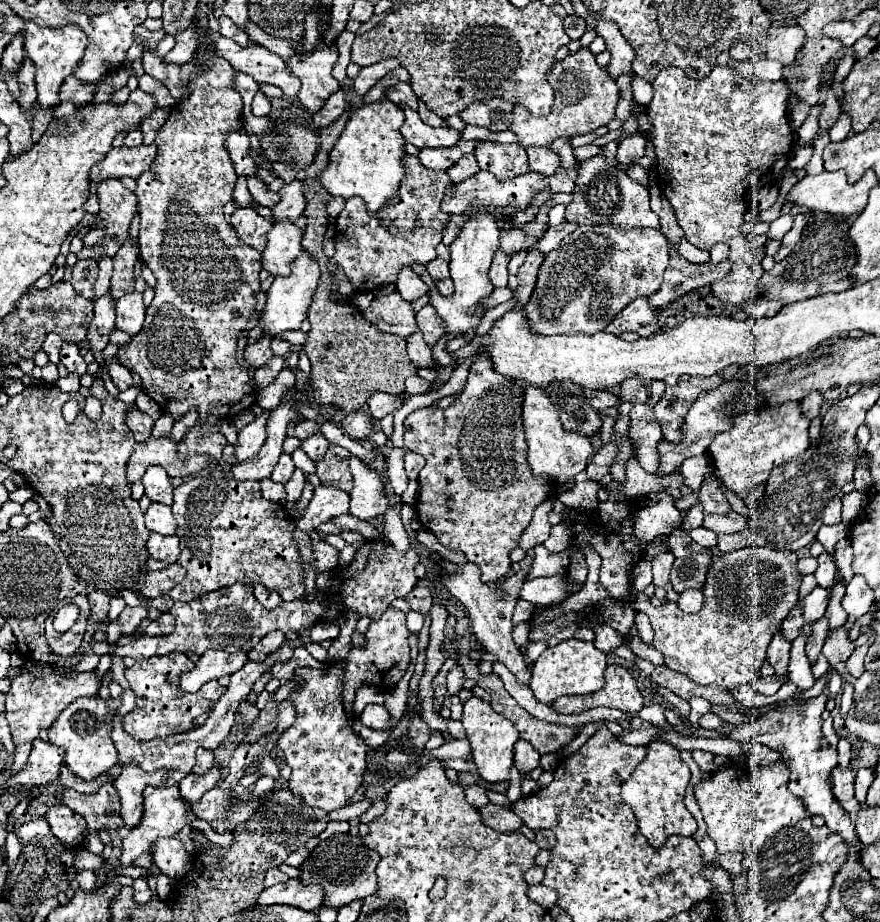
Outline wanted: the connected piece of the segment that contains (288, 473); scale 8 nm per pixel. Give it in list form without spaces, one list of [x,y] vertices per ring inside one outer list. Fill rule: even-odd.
[[[282,453],[280,455],[278,465],[276,465],[276,469],[274,469],[274,473],[272,473],[272,481],[274,483],[288,483],[290,481],[290,477],[292,477],[292,473],[294,473],[294,461],[292,461],[292,457],[288,455],[288,453]]]

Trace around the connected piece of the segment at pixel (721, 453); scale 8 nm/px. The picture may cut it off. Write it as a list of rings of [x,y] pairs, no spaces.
[[[794,401],[780,407],[766,407],[752,415],[736,415],[732,419],[732,429],[718,433],[708,447],[716,477],[720,477],[722,485],[736,497],[746,499],[758,483],[766,483],[774,467],[804,455],[810,447],[808,425],[810,421],[802,415],[800,403]]]

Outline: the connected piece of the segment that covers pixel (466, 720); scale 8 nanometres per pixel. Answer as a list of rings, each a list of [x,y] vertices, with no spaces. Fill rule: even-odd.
[[[472,697],[464,703],[462,725],[466,729],[466,739],[470,741],[474,763],[478,767],[478,775],[488,783],[500,783],[510,779],[510,767],[514,761],[514,743],[518,741],[516,727],[504,717],[498,715],[486,701]]]

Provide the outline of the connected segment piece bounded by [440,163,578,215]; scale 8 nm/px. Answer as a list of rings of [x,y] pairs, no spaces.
[[[576,163],[576,167],[570,169],[570,171],[566,171],[566,169],[560,167],[560,169],[556,171],[556,175],[550,175],[550,177],[542,177],[542,175],[536,173],[536,171],[530,171],[530,173],[526,173],[526,175],[520,175],[520,177],[508,179],[508,181],[496,181],[496,177],[490,175],[488,171],[478,171],[474,177],[468,177],[466,181],[448,187],[446,193],[444,193],[444,199],[442,199],[440,209],[442,209],[444,213],[448,213],[448,215],[452,215],[452,213],[466,215],[466,213],[468,213],[468,207],[472,207],[472,205],[474,205],[476,209],[486,209],[486,211],[490,211],[490,213],[494,213],[494,215],[500,215],[502,209],[508,207],[508,205],[516,205],[518,211],[524,211],[524,209],[530,205],[530,199],[532,199],[538,191],[542,191],[542,189],[548,189],[548,191],[552,191],[552,193],[560,193],[560,191],[572,193],[572,191],[574,191],[574,185],[576,185],[576,183],[574,183],[574,181],[576,181],[576,175],[578,175],[578,163]]]

